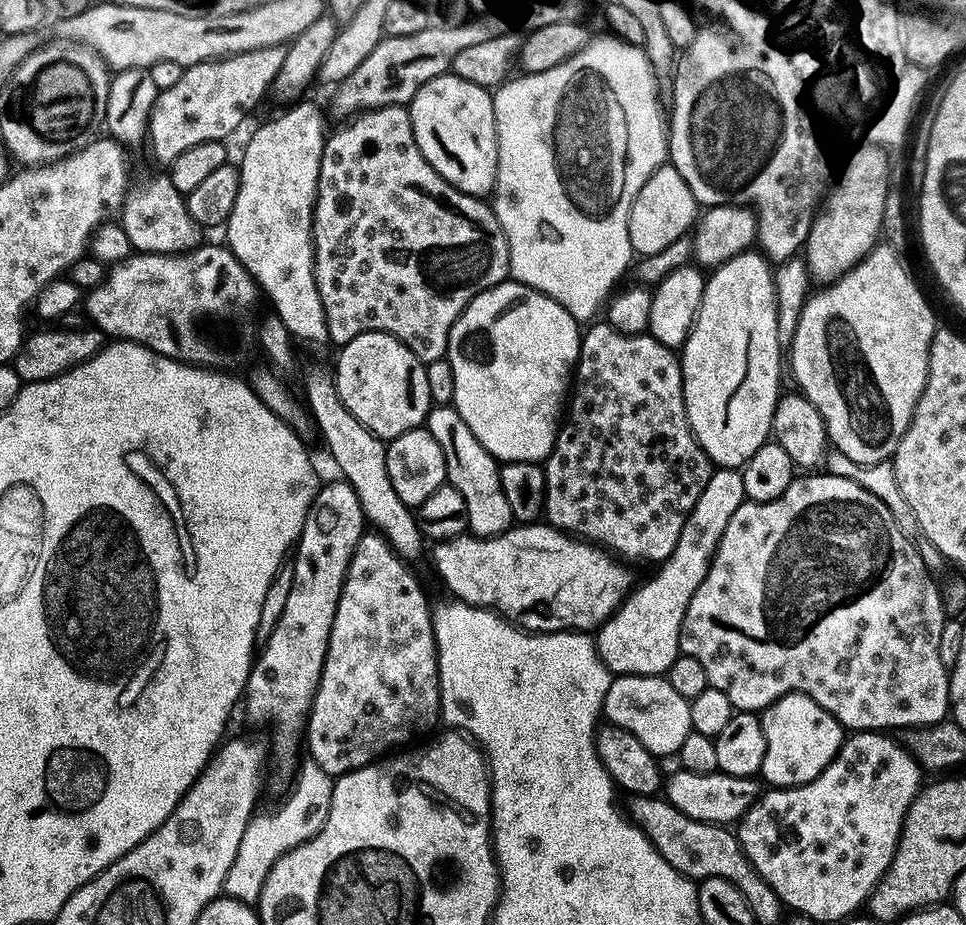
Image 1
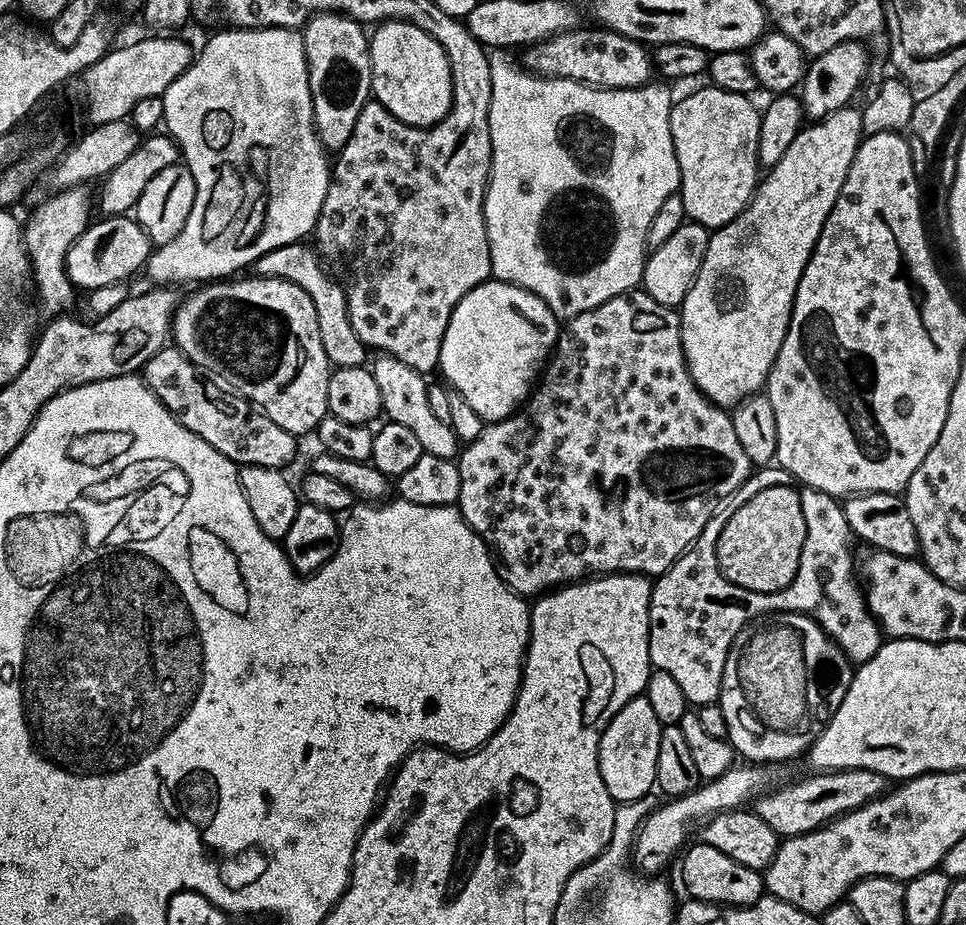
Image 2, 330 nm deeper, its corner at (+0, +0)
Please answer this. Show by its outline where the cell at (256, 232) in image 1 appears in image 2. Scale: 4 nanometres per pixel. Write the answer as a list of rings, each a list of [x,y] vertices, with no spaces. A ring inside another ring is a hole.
[[[317,12],[303,25],[302,35],[316,132],[329,153],[339,153],[354,134],[354,122],[372,96],[372,63],[368,53],[369,33],[359,20],[338,12]]]

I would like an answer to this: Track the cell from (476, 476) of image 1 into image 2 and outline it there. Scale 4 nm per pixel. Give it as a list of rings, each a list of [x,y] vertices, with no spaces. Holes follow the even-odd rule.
[[[387,354],[375,358],[370,371],[374,382],[378,382],[378,392],[382,394],[383,415],[393,424],[407,426],[418,437],[418,442],[422,442],[424,452],[434,454],[434,458],[456,460],[462,444],[450,424],[442,422],[442,418],[430,410],[430,401],[426,398],[429,381],[418,370],[406,366],[406,362],[398,362],[398,358]]]

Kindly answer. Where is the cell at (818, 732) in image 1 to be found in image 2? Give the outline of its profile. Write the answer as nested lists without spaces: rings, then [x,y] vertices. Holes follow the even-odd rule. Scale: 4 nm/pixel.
[[[784,612],[784,618],[782,618],[780,624],[776,622],[774,617],[769,615],[763,622],[753,623],[751,626],[741,630],[734,638],[734,642],[730,646],[730,654],[726,658],[726,666],[724,667],[722,682],[720,683],[720,699],[718,701],[722,710],[722,718],[726,718],[726,730],[728,731],[726,739],[732,743],[737,757],[744,759],[745,756],[748,759],[745,761],[751,762],[756,766],[784,764],[787,760],[798,759],[799,756],[801,759],[807,753],[808,749],[811,748],[812,743],[824,733],[824,727],[831,720],[834,709],[842,702],[842,698],[852,681],[848,667],[850,668],[850,661],[845,656],[844,651],[824,633],[823,628],[812,617],[801,612]]]

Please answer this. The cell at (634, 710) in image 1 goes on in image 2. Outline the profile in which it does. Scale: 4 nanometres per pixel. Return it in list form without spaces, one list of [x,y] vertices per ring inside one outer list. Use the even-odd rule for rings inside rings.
[[[644,694],[635,696],[618,714],[610,718],[598,746],[598,770],[602,770],[602,782],[610,790],[610,798],[620,804],[642,800],[648,791],[656,788],[658,766],[658,738],[662,725],[658,715]]]

